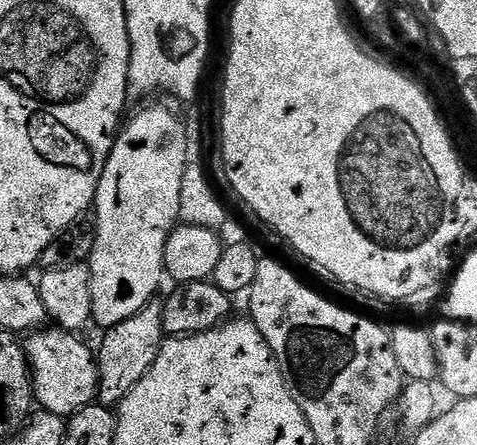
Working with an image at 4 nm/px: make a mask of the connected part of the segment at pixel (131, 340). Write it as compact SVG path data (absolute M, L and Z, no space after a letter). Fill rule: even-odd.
M152 301L136 313L136 317L128 317L128 321L120 321L120 325L105 328L102 344L96 347L98 360L98 398L103 407L117 408L119 403L140 385L144 373L152 369L162 344L167 338L164 329L164 309L162 303Z

